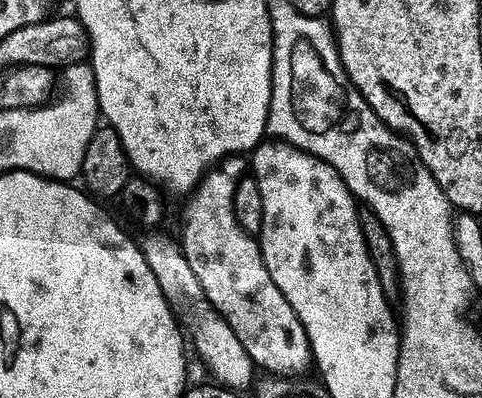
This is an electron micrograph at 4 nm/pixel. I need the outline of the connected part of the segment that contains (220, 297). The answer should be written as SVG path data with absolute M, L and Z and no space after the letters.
M233 157L223 159L200 180L184 211L182 250L190 269L198 273L209 303L227 321L238 341L246 345L246 353L257 368L272 377L304 377L314 367L306 329L282 289L274 285L259 242L240 227L235 217L235 191L245 176L245 160Z

